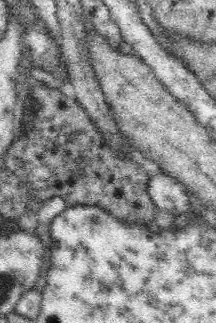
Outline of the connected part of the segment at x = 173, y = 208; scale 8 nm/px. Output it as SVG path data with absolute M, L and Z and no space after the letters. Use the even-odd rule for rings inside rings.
M162 170L147 181L147 192L156 206L157 212L174 216L187 214L190 209L187 190L180 180Z

